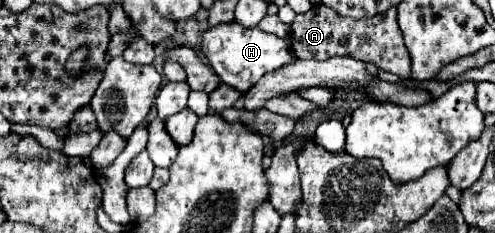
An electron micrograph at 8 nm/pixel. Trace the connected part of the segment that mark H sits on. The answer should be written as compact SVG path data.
M238 22L218 24L202 32L202 52L208 58L210 66L218 74L218 78L238 92L242 92L242 78L250 82L258 82L266 72L280 68L294 60L294 52L290 54L290 40L278 38L274 34L266 34L260 28L244 28Z

